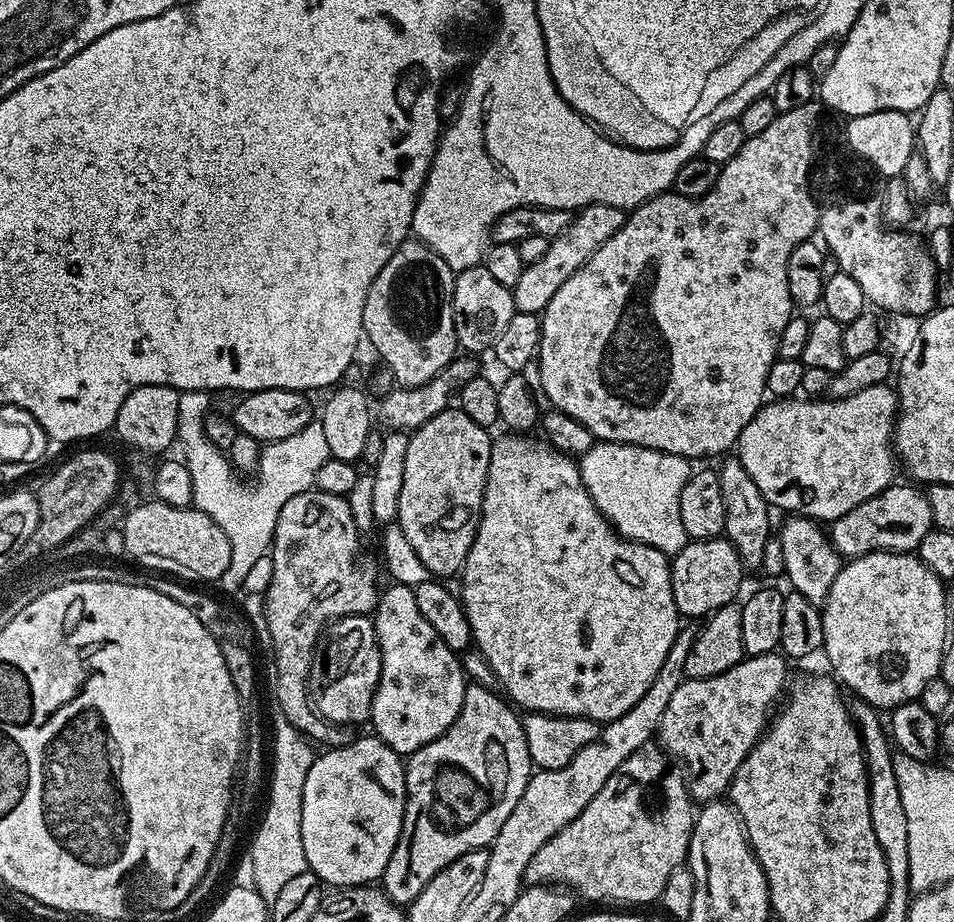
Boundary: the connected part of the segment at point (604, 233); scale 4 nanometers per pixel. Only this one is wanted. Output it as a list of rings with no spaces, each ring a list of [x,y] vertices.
[[[591,204],[585,208],[579,209],[573,215],[572,224],[562,230],[550,241],[546,254],[543,258],[538,258],[538,262],[525,266],[522,270],[522,278],[518,278],[518,286],[512,289],[512,297],[516,303],[518,312],[543,313],[544,307],[558,294],[558,289],[574,270],[578,270],[592,257],[618,230],[622,230],[626,219],[625,209],[618,206],[606,206],[605,204]]]

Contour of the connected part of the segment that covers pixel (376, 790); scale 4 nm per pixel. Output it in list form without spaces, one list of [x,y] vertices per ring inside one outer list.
[[[367,735],[361,740],[354,738],[341,748],[321,751],[310,766],[310,774],[306,774],[306,786],[302,786],[302,850],[306,850],[308,871],[332,890],[359,888],[379,881],[402,830],[405,761],[401,753],[383,744],[379,736]]]

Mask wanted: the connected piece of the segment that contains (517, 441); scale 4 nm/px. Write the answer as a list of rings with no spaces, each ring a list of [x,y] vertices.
[[[506,434],[492,445],[490,470],[486,474],[486,490],[482,498],[480,525],[476,527],[476,537],[470,546],[470,554],[462,569],[464,581],[458,587],[458,595],[466,610],[470,622],[472,642],[475,651],[486,658],[495,683],[502,689],[503,695],[517,709],[524,708],[525,713],[544,712],[548,716],[577,716],[597,722],[607,722],[622,718],[658,678],[670,646],[682,627],[682,617],[674,602],[672,589],[672,565],[669,557],[654,546],[640,544],[636,540],[625,540],[615,528],[611,527],[598,506],[590,498],[582,482],[580,465],[565,452],[559,452],[543,439],[531,440],[528,434]]]

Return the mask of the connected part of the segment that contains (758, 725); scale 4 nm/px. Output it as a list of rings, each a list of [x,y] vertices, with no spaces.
[[[779,651],[745,656],[734,666],[730,666],[730,670],[717,676],[701,680],[685,679],[684,683],[678,686],[678,690],[670,694],[666,714],[662,714],[658,743],[669,757],[675,758],[682,765],[688,782],[688,794],[697,805],[703,806],[719,801],[727,793],[738,766],[742,766],[750,750],[763,736],[774,709],[781,703],[789,687],[788,665],[789,661]]]

